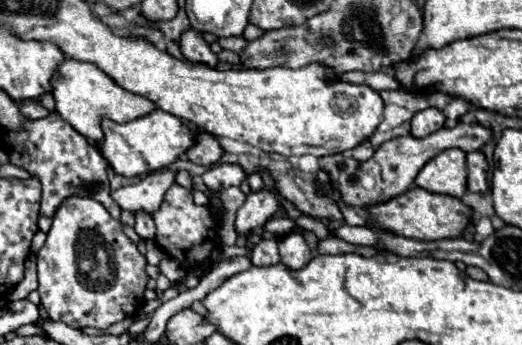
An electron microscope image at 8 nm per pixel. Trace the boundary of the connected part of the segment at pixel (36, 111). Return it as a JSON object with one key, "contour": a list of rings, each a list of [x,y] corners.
{"contour":[[[24,101],[24,103],[20,103],[20,113],[26,119],[42,119],[42,117],[48,115],[48,111],[38,101]]]}

